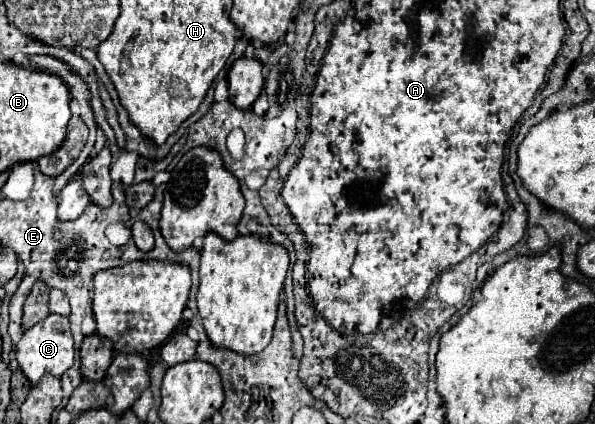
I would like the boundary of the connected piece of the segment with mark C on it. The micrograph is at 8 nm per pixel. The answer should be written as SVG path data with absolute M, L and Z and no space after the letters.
M50 314L46 320L28 328L22 340L16 344L16 360L24 376L30 380L30 384L38 384L44 374L52 374L60 378L74 364L74 340L70 334L68 318Z

